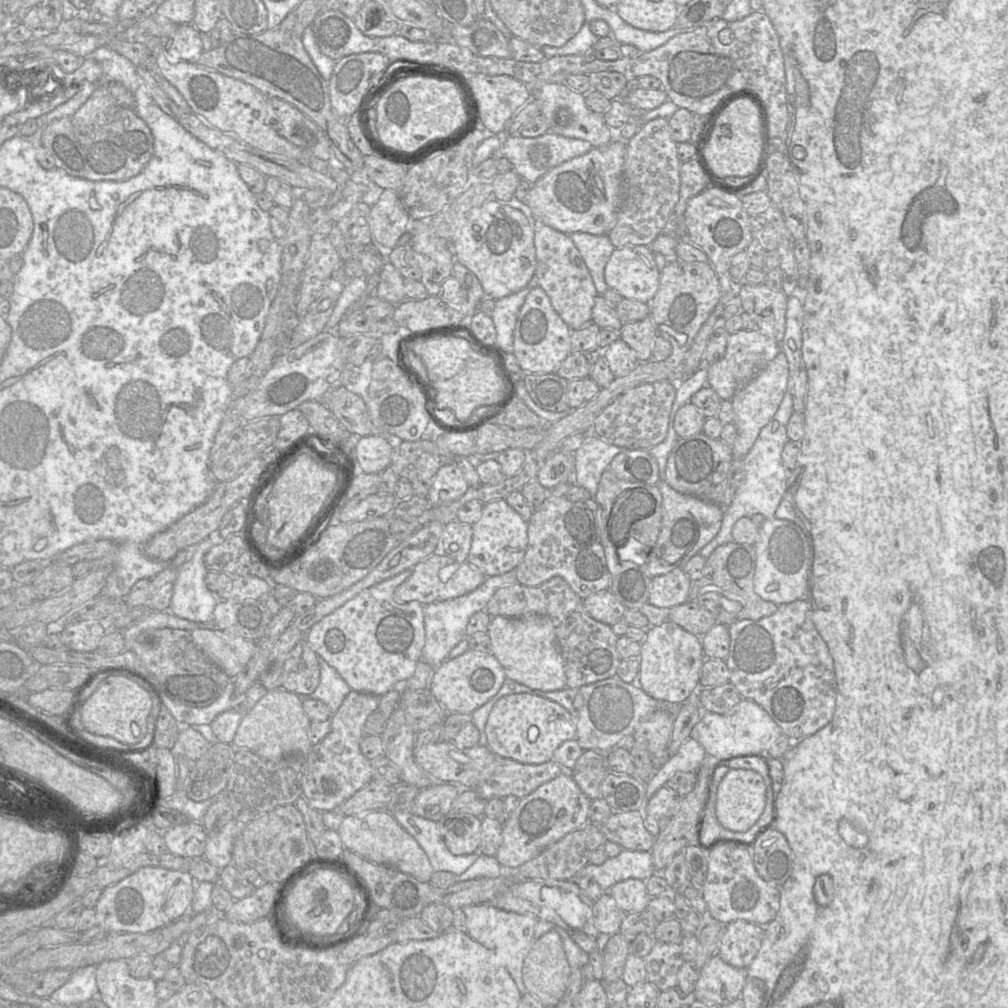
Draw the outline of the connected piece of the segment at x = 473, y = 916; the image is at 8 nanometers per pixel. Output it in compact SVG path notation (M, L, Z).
M490 903L469 905L462 908L467 921L467 933L475 941L494 952L500 963L508 970L523 996L527 989L522 979L524 960L531 945L536 941L533 934L539 919L533 914L518 914L498 909Z

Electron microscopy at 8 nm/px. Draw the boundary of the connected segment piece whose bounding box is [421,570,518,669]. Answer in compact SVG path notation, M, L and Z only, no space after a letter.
M511 570L502 575L486 578L482 585L466 595L424 606L425 645L421 660L433 669L440 666L447 660L450 651L467 637L466 629L470 618L486 610L487 603L498 589L515 583L518 583L516 571Z

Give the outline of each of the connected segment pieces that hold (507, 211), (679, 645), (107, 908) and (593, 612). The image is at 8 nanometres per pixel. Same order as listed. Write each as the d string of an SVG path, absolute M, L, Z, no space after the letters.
M495 198L471 209L451 246L456 261L476 275L486 297L494 300L522 290L535 275L533 220L522 210Z
M670 620L647 629L641 643L640 672L636 684L654 699L671 703L683 703L699 688L700 672L706 657L701 638L681 628Z
M146 866L103 890L95 906L97 925L108 933L153 931L187 915L194 893L189 871Z
M609 590L599 591L584 598L583 605L593 619L609 626L622 619L627 609Z

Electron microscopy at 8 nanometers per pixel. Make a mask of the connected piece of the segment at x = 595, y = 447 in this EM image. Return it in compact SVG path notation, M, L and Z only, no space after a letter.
M589 433L589 437L574 452L575 484L585 488L592 497L596 494L603 472L619 453L629 450L611 445Z

